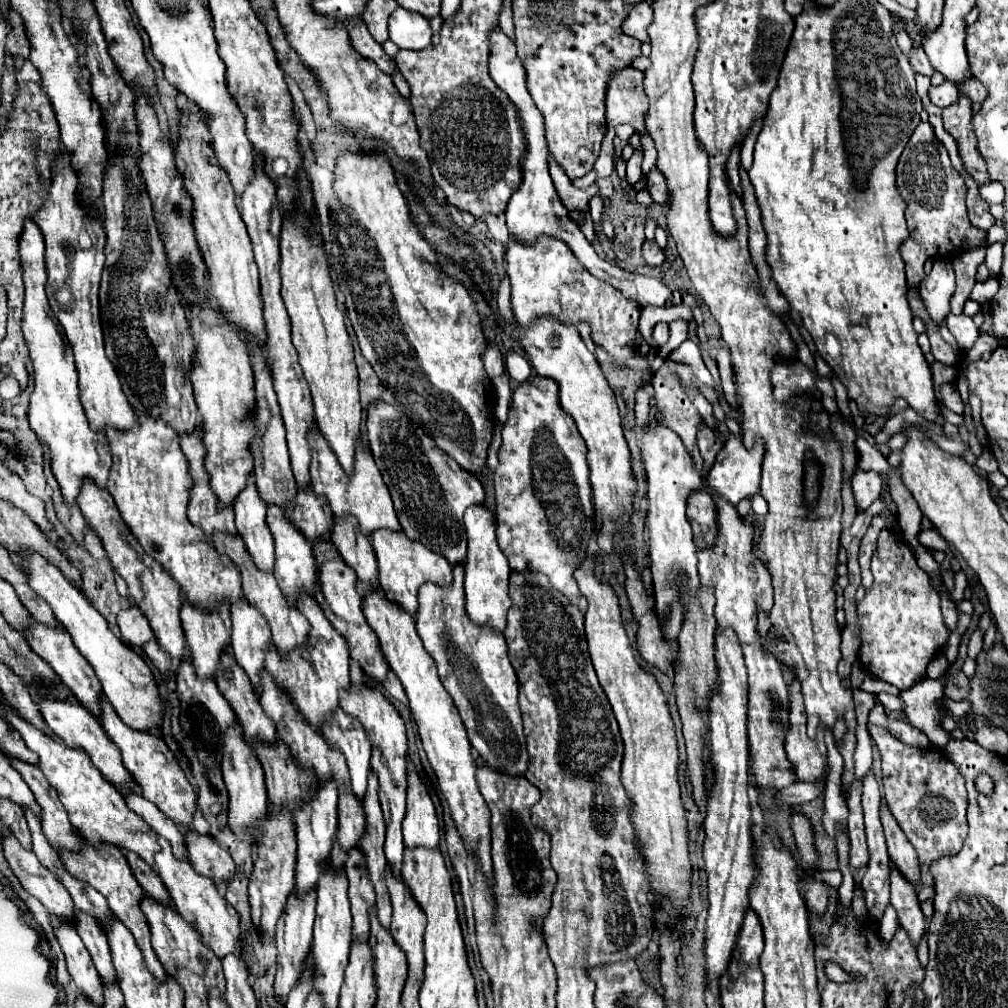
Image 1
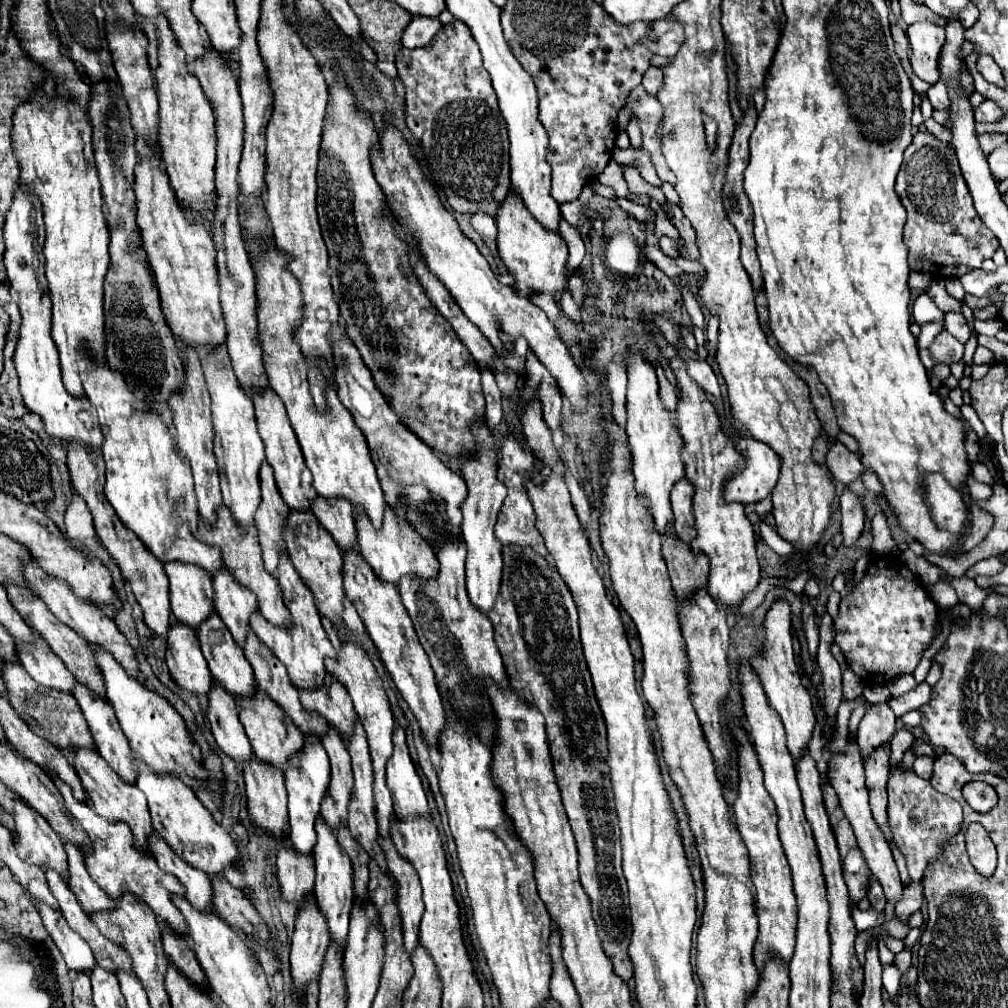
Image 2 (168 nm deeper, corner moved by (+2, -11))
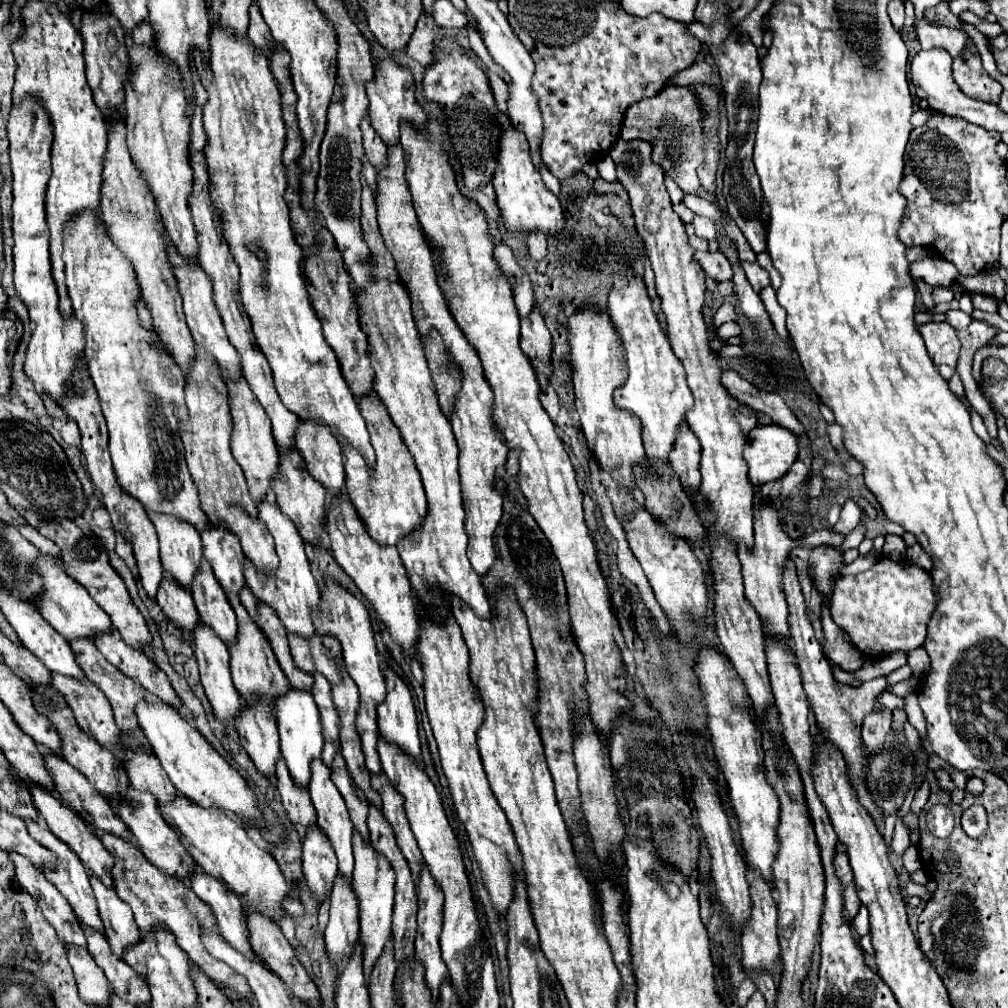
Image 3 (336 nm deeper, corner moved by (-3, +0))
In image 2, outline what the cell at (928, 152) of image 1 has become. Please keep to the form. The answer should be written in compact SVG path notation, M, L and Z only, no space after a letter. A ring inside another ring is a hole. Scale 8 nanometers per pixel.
M921 129L905 149L895 191L907 211L905 245L909 249L911 271L923 271L935 277L961 277L971 269L979 269L999 249L997 237L975 213L967 183L955 161L955 149L927 129Z

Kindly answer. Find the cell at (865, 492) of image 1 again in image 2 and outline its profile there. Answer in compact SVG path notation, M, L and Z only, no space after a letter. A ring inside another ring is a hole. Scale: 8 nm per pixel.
M849 489L843 491L839 507L841 507L842 545L850 547L858 540L864 529L865 515L863 515L863 507L861 507L857 495L851 493Z

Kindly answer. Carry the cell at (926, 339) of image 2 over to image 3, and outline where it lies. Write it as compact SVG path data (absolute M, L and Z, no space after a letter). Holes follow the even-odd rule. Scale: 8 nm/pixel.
M946 310L944 314L946 314L946 322L956 326L956 328L964 328L964 326L968 326L972 322L972 318L962 310Z

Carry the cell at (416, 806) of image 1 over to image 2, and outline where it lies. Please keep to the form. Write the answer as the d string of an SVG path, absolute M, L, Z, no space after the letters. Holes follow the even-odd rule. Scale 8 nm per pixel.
M401 727L393 733L393 755L387 761L387 787L395 797L395 813L399 815L427 815L427 797L421 779L411 761L405 731Z

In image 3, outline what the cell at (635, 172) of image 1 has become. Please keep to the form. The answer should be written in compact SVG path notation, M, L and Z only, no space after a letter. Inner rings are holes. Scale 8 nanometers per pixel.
M668 86L656 96L632 104L622 124L622 138L648 140L654 146L656 164L660 164L684 192L704 198L704 190L700 190L700 180L696 174L696 166L704 158L704 144L700 138L700 110L686 86Z

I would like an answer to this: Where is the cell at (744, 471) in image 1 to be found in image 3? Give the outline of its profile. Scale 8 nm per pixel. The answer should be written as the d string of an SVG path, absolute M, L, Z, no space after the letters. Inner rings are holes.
M778 424L758 426L748 436L744 456L750 466L750 482L762 486L780 480L788 472L798 456L798 440L790 430Z

